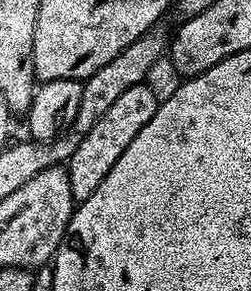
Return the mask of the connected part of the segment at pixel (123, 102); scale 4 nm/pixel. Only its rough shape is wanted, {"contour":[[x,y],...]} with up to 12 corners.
{"contour":[[131,85],[91,125],[67,164],[74,200],[91,197],[159,95]]}

